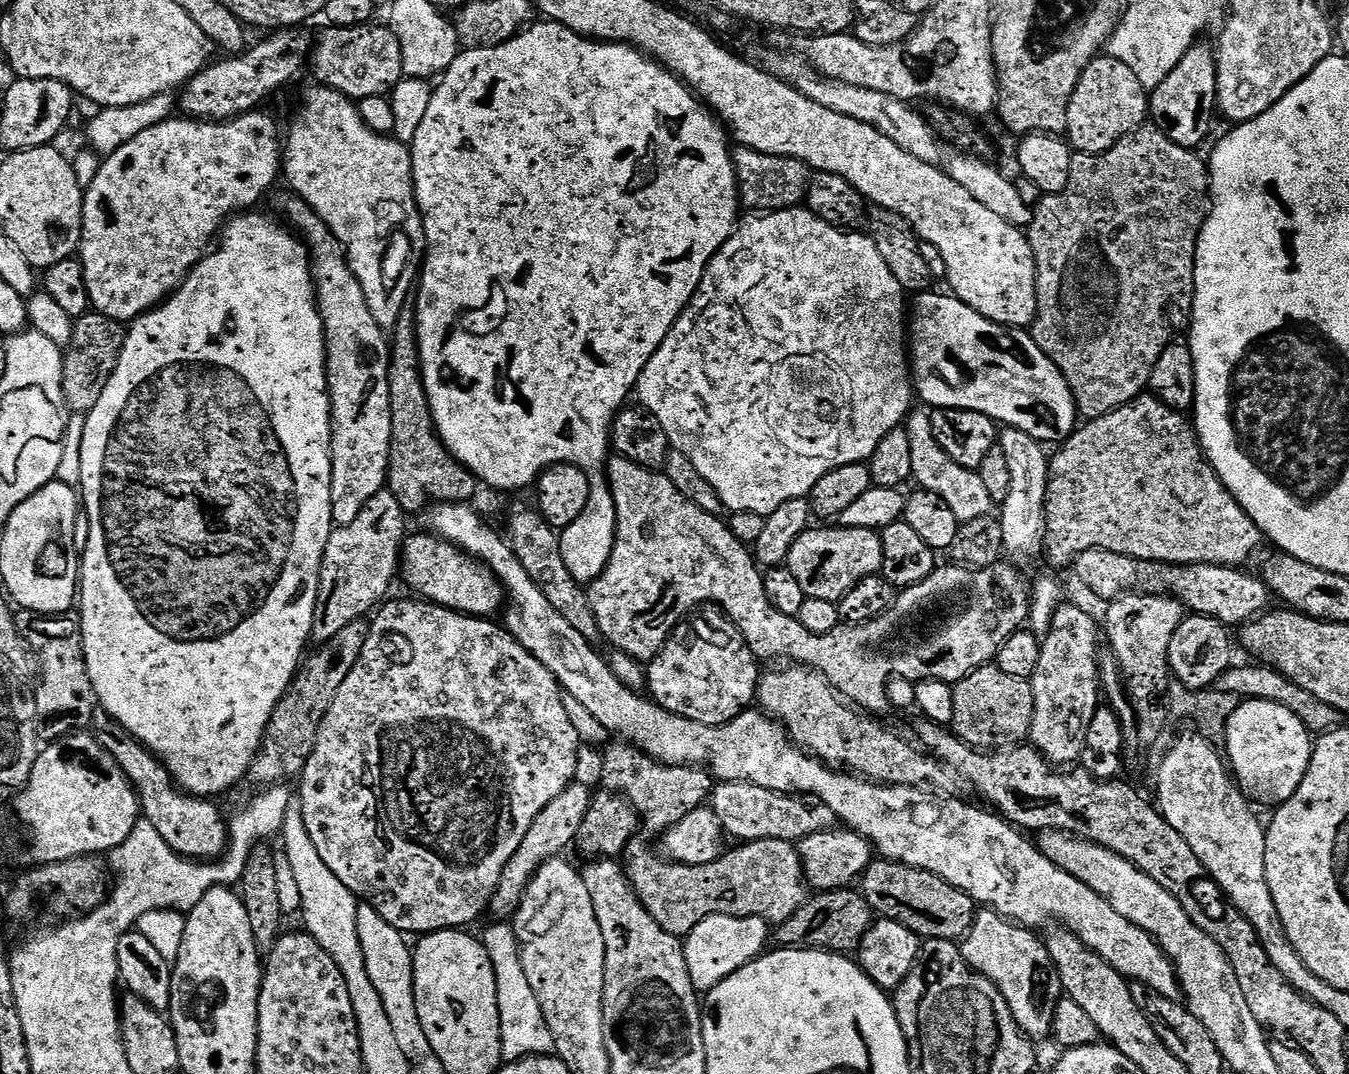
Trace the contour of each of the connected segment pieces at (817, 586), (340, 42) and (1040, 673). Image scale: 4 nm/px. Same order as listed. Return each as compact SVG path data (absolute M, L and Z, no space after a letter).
M809 527L798 542L790 546L786 561L798 578L805 597L822 598L839 602L848 591L858 586L867 576L875 576L884 567L884 542L881 533L874 528L816 528Z
M377 22L359 24L349 28L324 26L320 36L315 37L310 57L311 71L316 71L316 76L321 85L333 88L343 96L351 96L353 101L359 102L371 96L388 96L405 78L404 63L402 62L402 46L398 46L398 38L392 33L391 27L384 28Z
M1061 603L1052 619L1052 629L1043 637L1038 670L1034 670L1030 681L1034 690L1030 744L1053 766L1072 764L1075 760L1077 763L1088 748L1086 734L1090 734L1090 722L1094 722L1096 709L1102 704L1100 644L1102 648L1098 620L1076 604Z

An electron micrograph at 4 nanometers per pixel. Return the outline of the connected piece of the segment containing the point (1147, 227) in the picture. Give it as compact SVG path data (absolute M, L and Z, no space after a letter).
M1151 122L1126 134L1126 138L1119 140L1110 150L1073 155L1070 182L1066 182L1066 190L1053 196L1045 195L1035 205L1026 235L1032 241L1032 249L1036 255L1036 297L1039 306L1036 307L1036 320L1030 325L1030 331L1034 342L1055 362L1058 370L1068 380L1076 396L1076 411L1085 421L1097 420L1099 416L1110 414L1141 395L1148 388L1158 358L1162 358L1162 350L1166 350L1166 346L1172 343L1183 328L1185 331L1186 321L1192 310L1196 243L1200 241L1200 230L1204 226L1209 207L1207 163L1193 149L1178 146L1178 142L1170 142L1170 138L1166 138L1166 134L1162 134L1162 130Z

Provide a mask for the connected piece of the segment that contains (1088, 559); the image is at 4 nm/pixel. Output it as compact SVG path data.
M1101 548L1084 551L1072 565L1072 570L1076 572L1079 580L1103 602L1111 602L1122 596L1125 592L1142 593L1143 595L1161 595L1168 593L1183 604L1185 609L1197 616L1209 616L1220 621L1225 626L1243 626L1257 616L1265 615L1269 611L1270 603L1274 600L1274 595L1259 575L1251 576L1240 568L1227 568L1217 564L1166 564L1154 563L1152 560L1132 559L1129 556L1116 554L1114 551L1104 551Z

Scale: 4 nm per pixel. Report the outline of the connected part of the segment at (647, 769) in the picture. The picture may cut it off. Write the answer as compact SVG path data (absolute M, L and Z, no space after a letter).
M609 743L602 752L605 762L603 787L631 801L642 817L643 831L663 834L678 822L682 822L687 812L705 807L714 787L711 771L687 764L664 764L632 744L612 743Z

